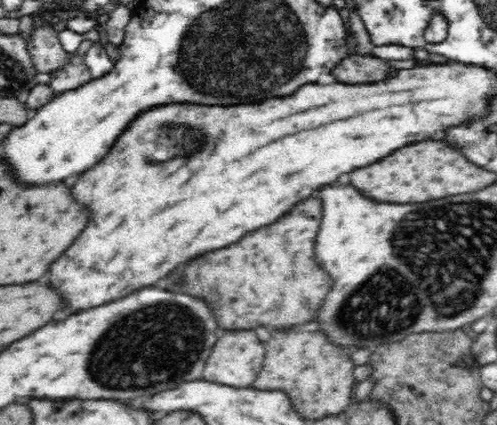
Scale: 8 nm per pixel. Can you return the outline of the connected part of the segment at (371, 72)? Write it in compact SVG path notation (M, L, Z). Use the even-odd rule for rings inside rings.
M351 55L333 69L333 77L343 83L373 83L385 79L393 67L389 61L373 55Z

